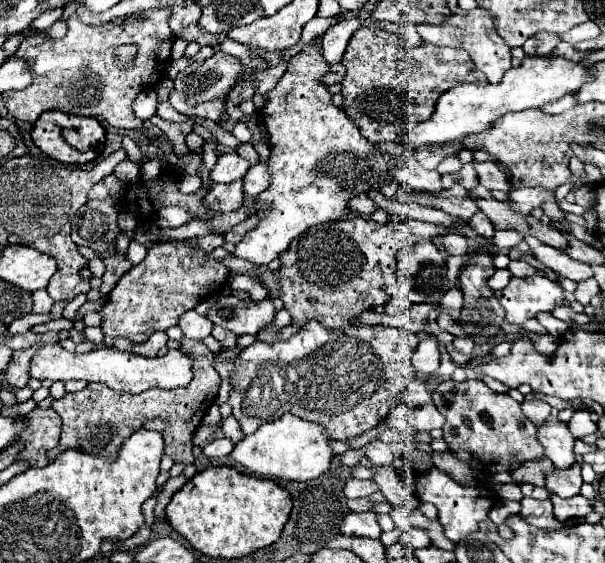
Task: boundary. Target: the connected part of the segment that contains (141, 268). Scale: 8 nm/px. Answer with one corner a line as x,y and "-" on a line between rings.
183,242
151,244
141,264
129,270
111,290
103,314
103,334
123,337
135,344
145,342
153,332
167,330
177,324
179,316
193,310
201,300
223,290
229,270
219,260
209,260
203,250
185,246

